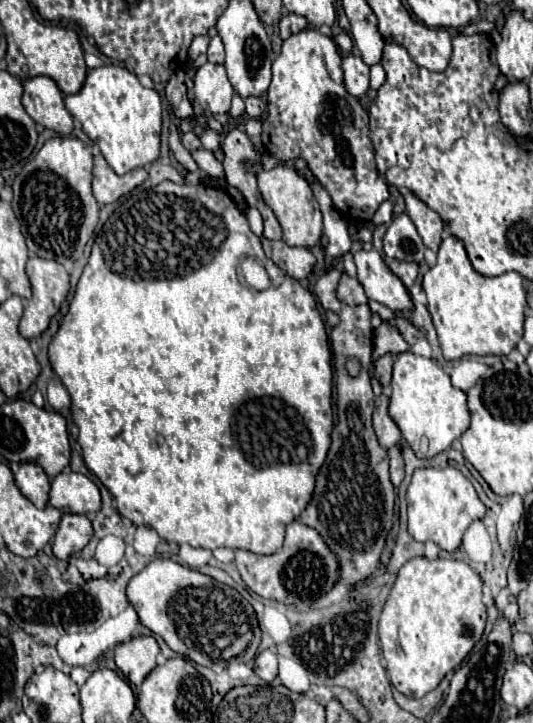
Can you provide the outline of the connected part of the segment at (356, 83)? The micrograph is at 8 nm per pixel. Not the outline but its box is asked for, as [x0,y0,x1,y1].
[343,56,369,98]

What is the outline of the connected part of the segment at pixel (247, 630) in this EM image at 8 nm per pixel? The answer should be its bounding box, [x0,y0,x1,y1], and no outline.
[127,558,261,666]

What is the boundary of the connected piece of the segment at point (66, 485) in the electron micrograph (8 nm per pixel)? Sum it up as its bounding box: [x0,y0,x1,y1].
[49,474,101,514]

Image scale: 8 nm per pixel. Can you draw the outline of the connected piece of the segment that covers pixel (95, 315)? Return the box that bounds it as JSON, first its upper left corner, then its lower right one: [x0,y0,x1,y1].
[49,180,333,554]

